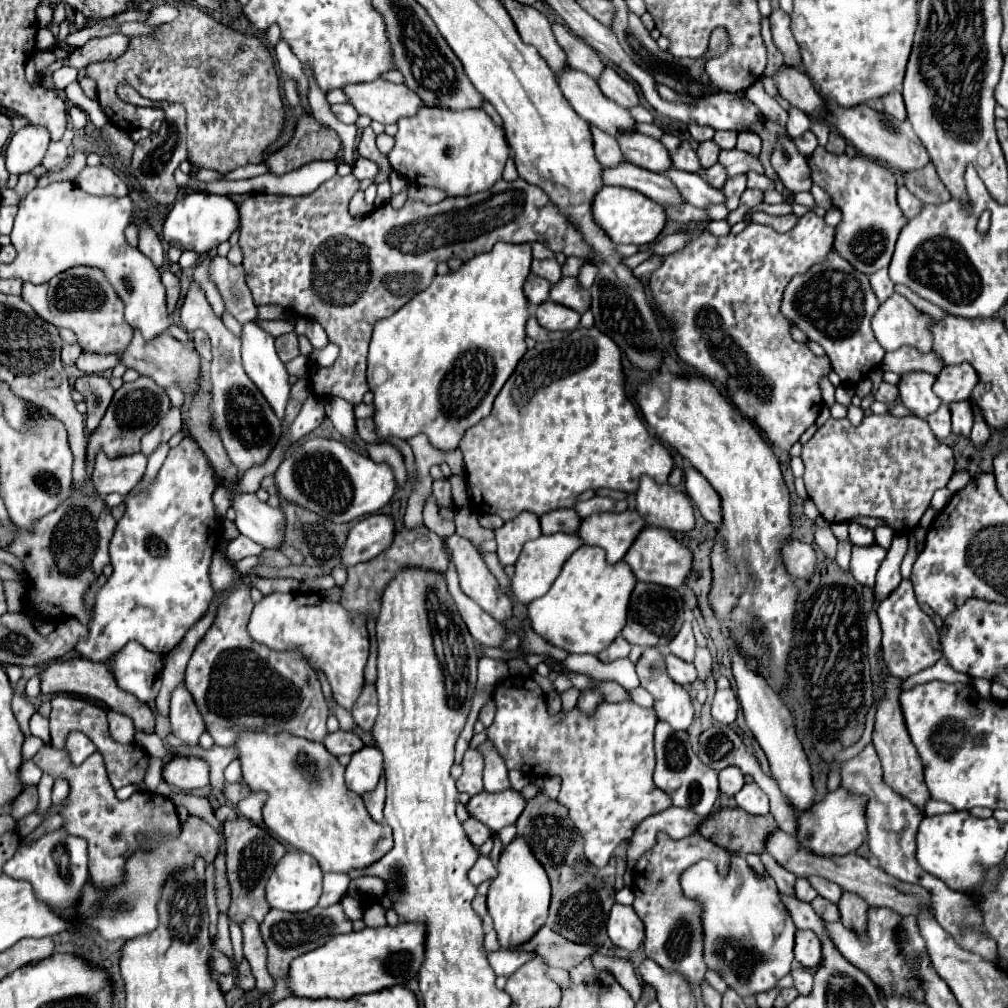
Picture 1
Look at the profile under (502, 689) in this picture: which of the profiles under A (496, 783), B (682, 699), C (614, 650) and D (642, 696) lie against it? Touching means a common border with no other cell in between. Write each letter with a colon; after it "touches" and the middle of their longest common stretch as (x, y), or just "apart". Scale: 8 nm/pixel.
A: touches (499, 753)
B: touches (654, 713)
C: apart
D: touches (640, 705)

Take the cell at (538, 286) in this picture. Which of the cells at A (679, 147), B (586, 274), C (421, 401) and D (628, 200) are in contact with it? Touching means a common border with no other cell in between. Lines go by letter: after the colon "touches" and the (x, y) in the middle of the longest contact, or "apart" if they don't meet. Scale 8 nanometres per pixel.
A: apart
B: apart
C: touches (524, 292)
D: apart

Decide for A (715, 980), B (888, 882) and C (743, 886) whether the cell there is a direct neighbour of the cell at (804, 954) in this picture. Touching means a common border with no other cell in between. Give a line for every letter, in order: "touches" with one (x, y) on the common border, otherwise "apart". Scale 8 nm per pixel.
A: apart
B: apart
C: touches (794, 945)

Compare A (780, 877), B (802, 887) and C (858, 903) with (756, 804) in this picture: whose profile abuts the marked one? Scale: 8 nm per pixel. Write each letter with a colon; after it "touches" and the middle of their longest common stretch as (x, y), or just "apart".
A: apart
B: apart
C: apart

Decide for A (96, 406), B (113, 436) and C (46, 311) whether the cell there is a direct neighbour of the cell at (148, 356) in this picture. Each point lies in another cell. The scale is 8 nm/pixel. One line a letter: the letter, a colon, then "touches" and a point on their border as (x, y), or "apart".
A: apart
B: touches (153, 380)
C: touches (128, 344)

